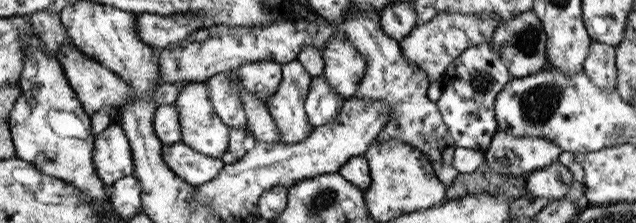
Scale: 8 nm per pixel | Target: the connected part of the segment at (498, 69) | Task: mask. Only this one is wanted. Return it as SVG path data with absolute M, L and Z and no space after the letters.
M486 41L465 48L446 67L442 78L442 94L435 103L456 147L479 150L483 154L490 148L498 130L495 100L511 78L498 50Z

